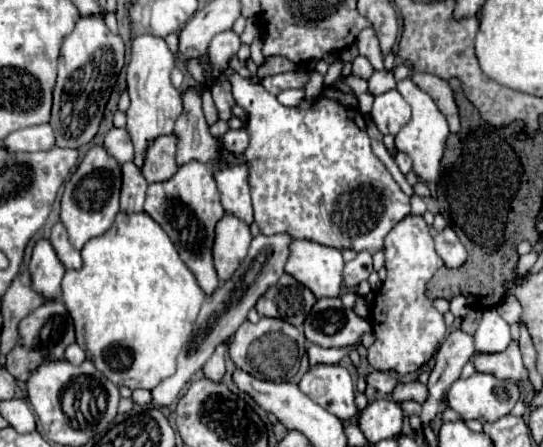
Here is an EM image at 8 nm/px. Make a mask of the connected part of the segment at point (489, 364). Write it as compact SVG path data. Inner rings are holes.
M511 341L509 347L501 353L475 353L471 363L477 371L491 373L499 379L509 379L515 383L527 379L527 369L523 365L517 341Z

